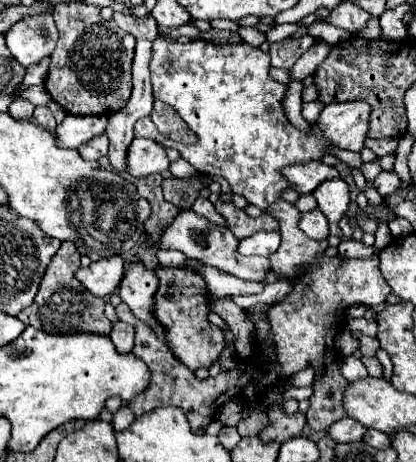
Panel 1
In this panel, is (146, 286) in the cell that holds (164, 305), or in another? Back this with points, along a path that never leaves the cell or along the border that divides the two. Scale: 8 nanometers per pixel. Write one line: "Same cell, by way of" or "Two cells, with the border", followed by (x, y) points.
Two cells, with the border (157, 270), (159, 283), (158, 290), (155, 294), (153, 312), (154, 317), (156, 317), (156, 321), (159, 321), (160, 325), (165, 329), (165, 340)

